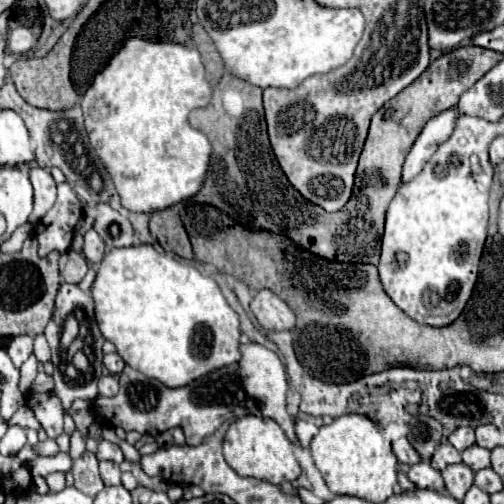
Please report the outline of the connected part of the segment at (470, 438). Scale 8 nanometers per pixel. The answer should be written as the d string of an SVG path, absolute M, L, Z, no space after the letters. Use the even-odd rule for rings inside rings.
M458 427L450 437L448 441L458 449L458 451L464 451L466 447L474 445L474 429L472 427Z

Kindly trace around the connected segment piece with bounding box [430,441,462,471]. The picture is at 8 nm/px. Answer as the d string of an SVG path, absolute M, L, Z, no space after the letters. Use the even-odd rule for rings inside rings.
M444 441L444 443L436 449L436 453L432 455L430 465L432 465L434 469L442 471L446 465L452 465L452 463L462 463L462 457L460 457L460 453L458 453L448 441Z

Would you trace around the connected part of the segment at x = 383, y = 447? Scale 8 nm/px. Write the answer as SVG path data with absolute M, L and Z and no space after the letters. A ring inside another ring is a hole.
M342 415L330 425L322 425L310 443L310 451L318 471L334 495L350 495L382 503L394 493L396 455L392 455L390 443L382 437L382 429L366 415Z

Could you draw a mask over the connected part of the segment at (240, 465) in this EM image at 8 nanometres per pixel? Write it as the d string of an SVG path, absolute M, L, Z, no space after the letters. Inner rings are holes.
M244 415L236 419L224 437L224 459L226 463L244 477L254 477L254 479L264 479L274 485L284 485L292 483L300 475L300 465L294 457L292 443L284 435L282 427L266 417L256 417L256 415Z

